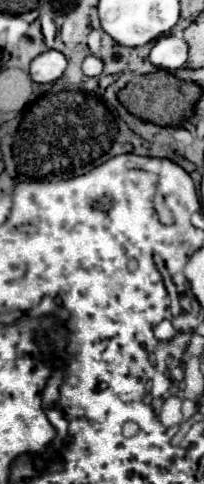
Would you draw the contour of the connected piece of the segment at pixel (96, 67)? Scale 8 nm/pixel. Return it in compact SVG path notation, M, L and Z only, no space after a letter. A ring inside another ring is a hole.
M88 56L86 60L84 60L84 64L82 64L82 70L84 70L84 74L86 76L98 76L98 74L102 74L102 60L100 58L96 58L96 56Z

